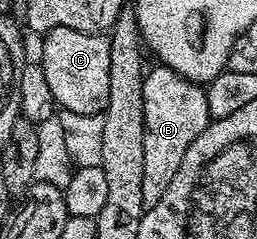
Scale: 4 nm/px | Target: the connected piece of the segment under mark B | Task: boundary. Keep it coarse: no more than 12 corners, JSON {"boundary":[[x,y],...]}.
{"boundary":[[172,68],[143,78],[144,205],[211,123],[207,93]]}

